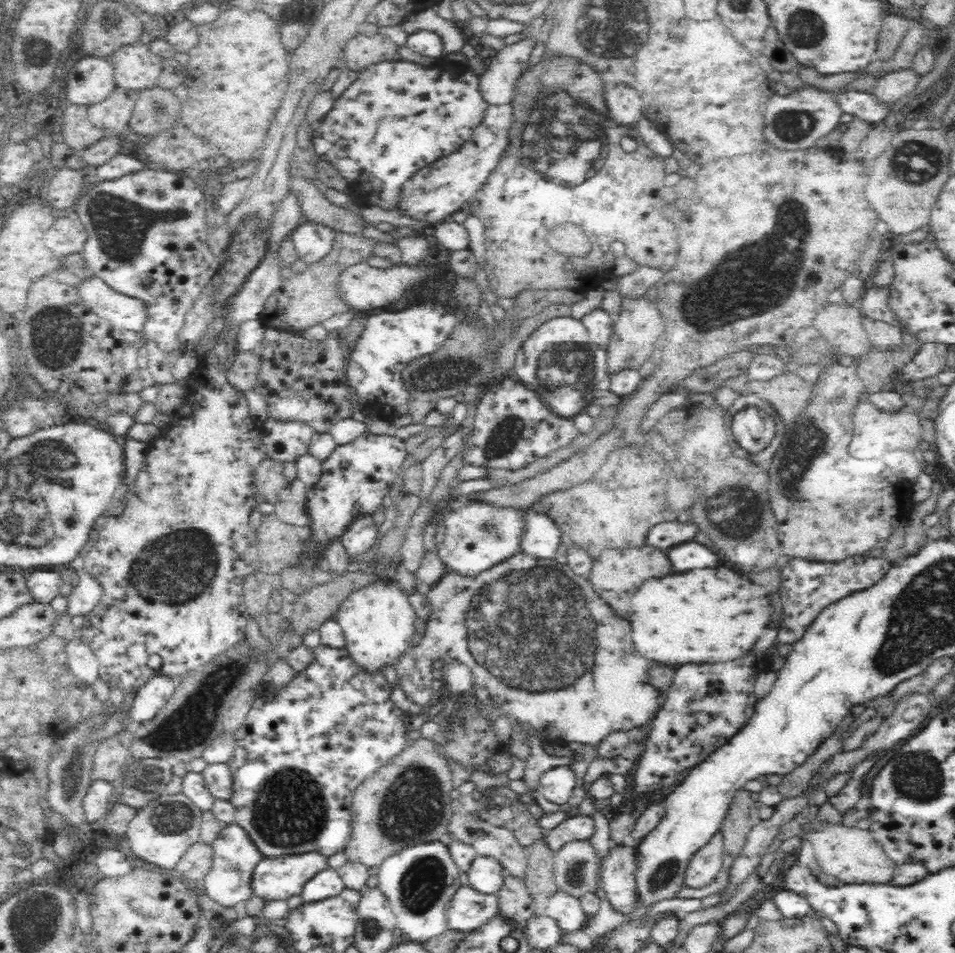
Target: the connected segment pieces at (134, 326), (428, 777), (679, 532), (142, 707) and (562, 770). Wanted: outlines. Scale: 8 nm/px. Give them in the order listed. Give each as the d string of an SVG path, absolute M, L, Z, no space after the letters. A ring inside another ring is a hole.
M96 275L78 282L77 290L86 306L110 324L116 322L128 330L142 330L146 320L143 300L114 290Z
M419 738L413 741L413 743L410 744L401 755L398 755L396 759L392 759L390 764L380 767L370 778L362 781L356 787L356 792L354 792L354 798L352 799L351 836L344 849L344 854L348 857L348 862L359 863L360 865L365 865L367 868L378 868L390 856L400 852L402 848L408 848L408 846L416 846L417 844L424 844L427 842L441 841L444 836L448 834L448 821L454 814L452 808L450 808L450 795L455 793L452 789L452 775L454 771L454 766L443 756L435 741Z
M664 522L650 528L646 536L646 544L654 548L668 548L686 541L692 541L697 534L698 528L690 522Z
M161 675L154 676L140 686L134 696L128 718L134 726L152 720L175 691L176 681Z
M556 766L542 774L537 790L546 800L559 805L575 802L578 796L574 792L574 778L576 776L570 767Z

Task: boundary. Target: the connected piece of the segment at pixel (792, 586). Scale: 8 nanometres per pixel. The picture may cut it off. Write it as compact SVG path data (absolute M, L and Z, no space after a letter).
M864 555L848 557L838 562L814 562L800 557L792 557L788 566L780 570L780 602L782 602L782 622L778 626L778 638L776 646L782 644L794 644L802 638L802 634L808 630L808 626L818 618L818 614L838 602L840 598L850 596L852 592L866 590L874 586L878 580L886 576L886 572L892 568L893 562L881 557L872 558Z

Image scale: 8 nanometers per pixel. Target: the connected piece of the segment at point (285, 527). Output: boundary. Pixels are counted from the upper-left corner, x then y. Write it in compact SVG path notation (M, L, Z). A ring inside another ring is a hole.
M273 512L271 515L264 517L260 528L262 528L262 532L258 534L258 550L260 552L257 552L261 564L260 571L270 576L283 570L295 569L298 558L303 551L303 540L306 540L310 535L310 527L298 528L296 525L284 523Z

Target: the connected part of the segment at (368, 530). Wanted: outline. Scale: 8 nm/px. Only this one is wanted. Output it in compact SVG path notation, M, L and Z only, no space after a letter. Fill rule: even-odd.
M371 515L362 517L349 527L345 535L342 535L340 543L350 556L362 556L376 544L377 530Z

